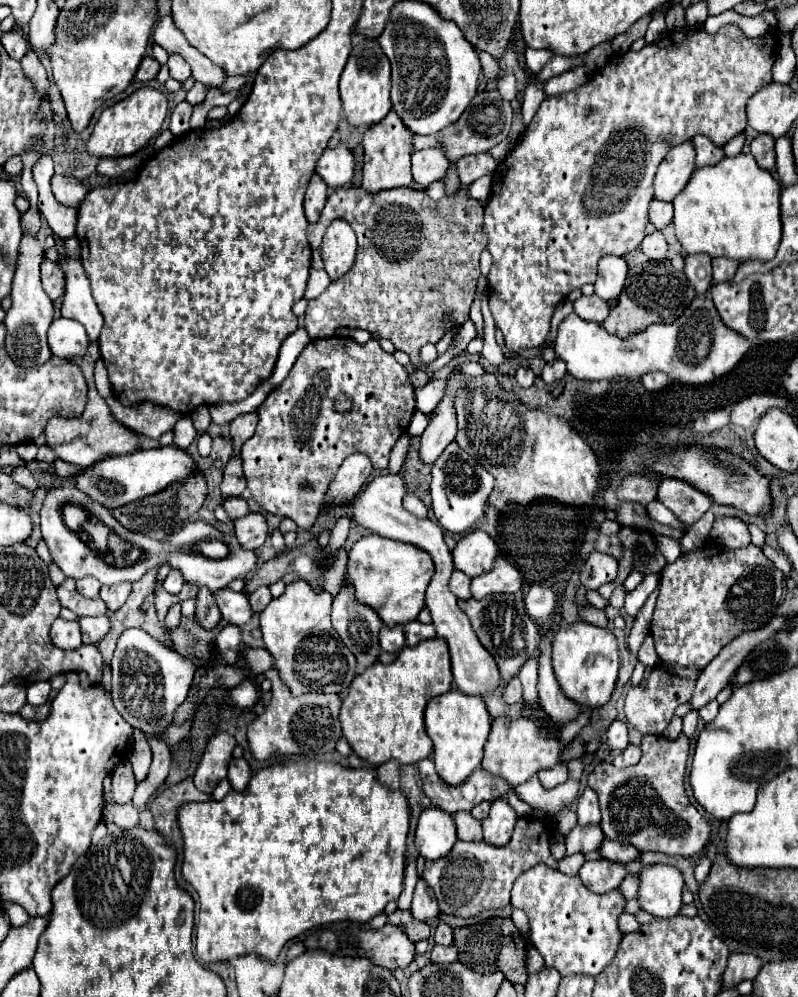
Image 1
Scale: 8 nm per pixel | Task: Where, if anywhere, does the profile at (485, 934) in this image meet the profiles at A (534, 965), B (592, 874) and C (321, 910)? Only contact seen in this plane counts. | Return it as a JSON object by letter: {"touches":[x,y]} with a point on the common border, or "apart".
{"A":{"touches":[525,962]},"B":"apart","C":"apart"}

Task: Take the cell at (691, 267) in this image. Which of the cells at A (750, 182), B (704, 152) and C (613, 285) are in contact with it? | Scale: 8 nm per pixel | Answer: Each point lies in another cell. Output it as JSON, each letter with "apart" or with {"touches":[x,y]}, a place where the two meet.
{"A":{"touches":[699,253]},"B":"apart","C":"apart"}

